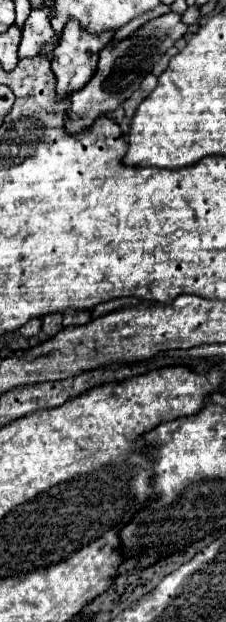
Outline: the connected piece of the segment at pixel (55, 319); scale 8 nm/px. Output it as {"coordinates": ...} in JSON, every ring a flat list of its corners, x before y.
{"coordinates":[[49,313,49,315,43,317,41,331,43,331,45,337,57,335,61,329,63,329,63,313]]}

